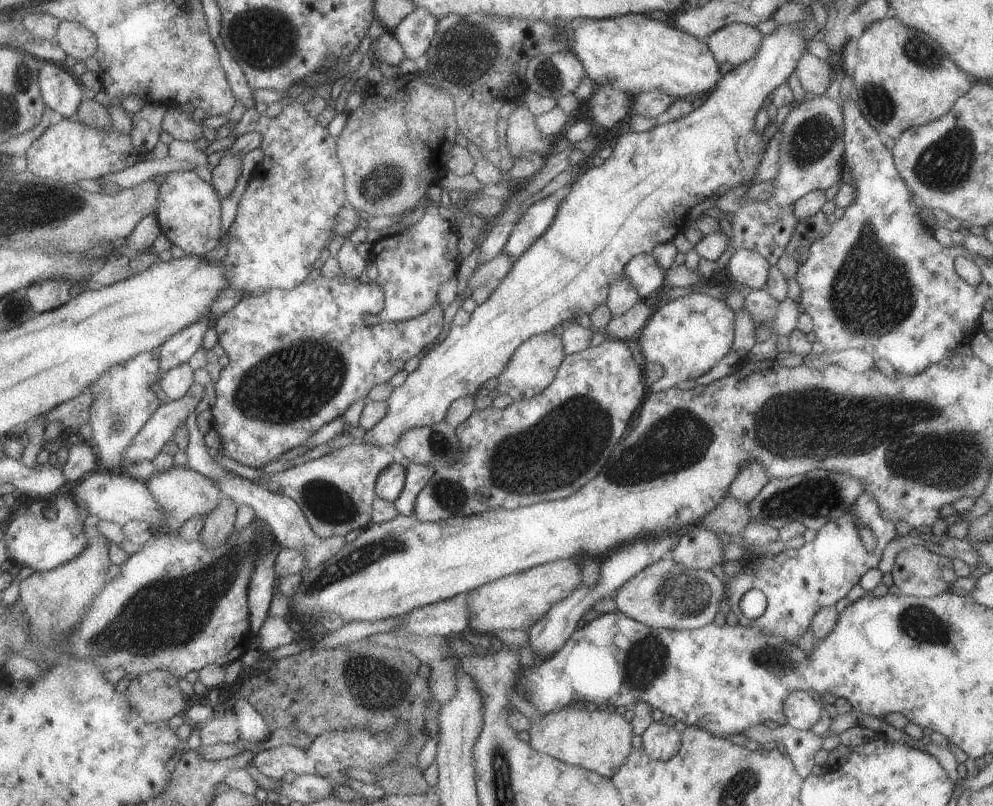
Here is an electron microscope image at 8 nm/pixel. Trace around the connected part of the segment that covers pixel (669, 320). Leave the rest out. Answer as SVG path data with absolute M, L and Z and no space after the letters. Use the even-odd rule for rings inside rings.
M692 289L689 294L675 298L671 302L658 301L651 318L647 320L647 324L641 330L641 336L637 340L643 358L648 362L657 362L663 368L664 373L659 381L646 385L647 392L665 391L676 387L679 382L693 381L705 374L727 354L733 340L733 310L723 300L717 300L707 294L699 294Z

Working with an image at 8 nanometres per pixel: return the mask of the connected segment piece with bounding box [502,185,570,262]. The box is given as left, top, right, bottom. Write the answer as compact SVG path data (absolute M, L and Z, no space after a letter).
M569 185L563 186L555 193L531 204L521 214L502 250L507 256L511 256L512 262L517 260L535 242L536 238L541 237L541 234L549 228L557 214L557 204L567 196L569 188Z

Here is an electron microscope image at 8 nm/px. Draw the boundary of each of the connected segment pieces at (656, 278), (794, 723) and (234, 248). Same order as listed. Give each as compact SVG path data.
M642 253L633 256L628 264L625 264L623 273L635 288L638 299L653 299L654 295L664 285L665 274L650 254Z
M793 690L787 694L787 698L781 704L781 712L786 725L798 731L811 730L819 721L822 703L815 702L807 692Z
M294 102L283 107L282 113L276 118L261 116L255 108L246 108L243 119L237 123L233 136L245 135L251 132L263 134L261 147L264 159L259 164L248 186L238 202L238 213L230 226L229 248L227 256L221 262L227 268L229 286L233 289L249 293L258 288L292 290L309 279L311 270L319 265L321 252L327 249L329 242L337 235L335 222L339 212L347 206L347 193L345 192L345 170L339 153L337 152L337 139L330 130L313 118L305 108L305 104Z

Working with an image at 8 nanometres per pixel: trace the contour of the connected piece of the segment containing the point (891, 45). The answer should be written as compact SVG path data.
M893 14L865 27L857 37L856 46L858 56L852 79L854 102L869 126L883 138L897 141L907 128L941 118L973 84L934 39L901 24Z

